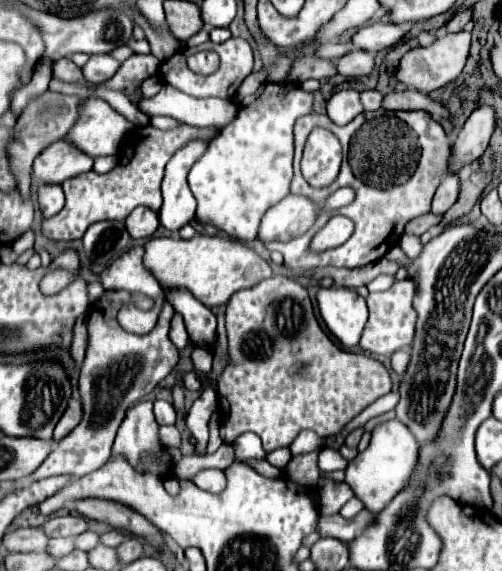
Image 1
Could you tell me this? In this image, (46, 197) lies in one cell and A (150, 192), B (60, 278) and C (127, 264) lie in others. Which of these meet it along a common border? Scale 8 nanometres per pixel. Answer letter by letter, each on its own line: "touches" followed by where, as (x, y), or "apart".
A: touches (63, 205)
B: apart
C: apart

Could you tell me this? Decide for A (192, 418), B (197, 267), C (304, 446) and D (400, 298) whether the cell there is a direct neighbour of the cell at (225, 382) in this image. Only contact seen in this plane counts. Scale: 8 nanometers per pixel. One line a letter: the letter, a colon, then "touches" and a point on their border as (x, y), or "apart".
A: touches (217, 399)
B: touches (245, 289)
C: touches (309, 430)
D: touches (371, 355)

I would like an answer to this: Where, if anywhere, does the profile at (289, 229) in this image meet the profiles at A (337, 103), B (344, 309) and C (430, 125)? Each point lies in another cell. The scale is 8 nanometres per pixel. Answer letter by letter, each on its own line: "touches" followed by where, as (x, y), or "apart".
A: apart
B: apart
C: touches (296, 236)

